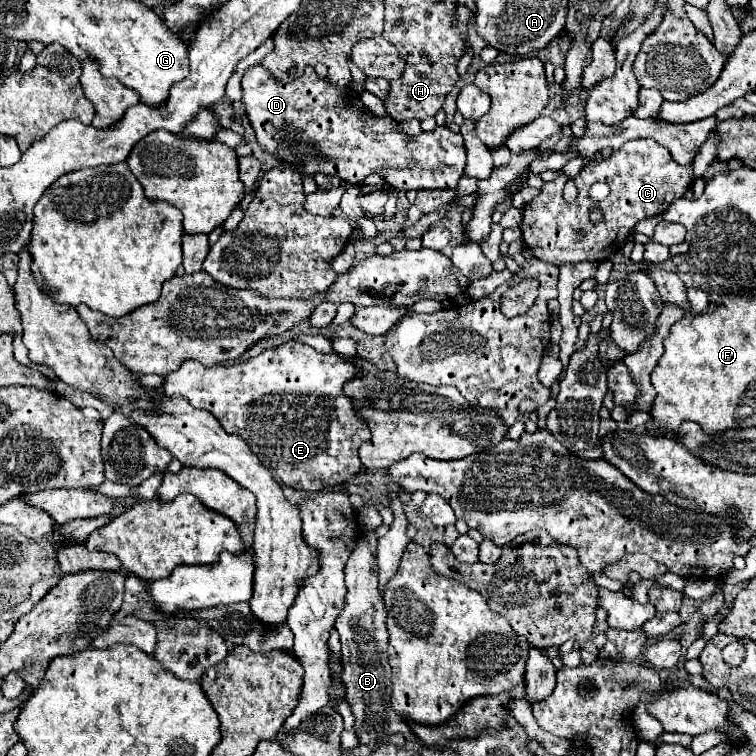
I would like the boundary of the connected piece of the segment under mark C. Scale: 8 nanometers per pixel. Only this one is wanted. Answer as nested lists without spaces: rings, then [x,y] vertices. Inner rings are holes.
[[[645,138],[623,144],[601,162],[587,162],[579,176],[575,176],[573,180],[579,188],[579,196],[575,202],[569,204],[563,200],[561,192],[565,180],[561,180],[559,176],[553,182],[545,182],[539,194],[523,208],[521,232],[525,246],[533,252],[535,258],[555,266],[609,260],[623,248],[625,240],[639,220],[663,214],[673,204],[673,200],[685,196],[685,192],[693,184],[693,164],[681,166],[673,160],[671,152],[665,146],[657,144],[651,138]],[[597,180],[609,184],[611,188],[611,194],[603,202],[595,202],[589,198],[589,186]],[[591,208],[599,208],[603,212],[603,220],[593,224],[589,218]],[[581,230],[585,232],[583,242],[579,242]]]

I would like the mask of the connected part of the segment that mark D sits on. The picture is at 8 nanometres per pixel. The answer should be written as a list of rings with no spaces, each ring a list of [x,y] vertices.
[[[251,66],[245,70],[243,80],[243,104],[247,108],[247,116],[255,130],[257,142],[263,150],[273,154],[283,164],[295,168],[301,176],[339,176],[349,184],[359,184],[369,174],[379,174],[391,188],[397,192],[421,190],[421,188],[455,188],[465,168],[465,146],[459,134],[451,132],[447,126],[437,126],[431,132],[419,136],[407,136],[399,122],[391,116],[373,116],[363,104],[355,90],[349,86],[341,88],[329,84],[327,78],[319,78],[313,66],[305,68],[305,78],[297,82],[277,82],[273,74],[263,66]]]

